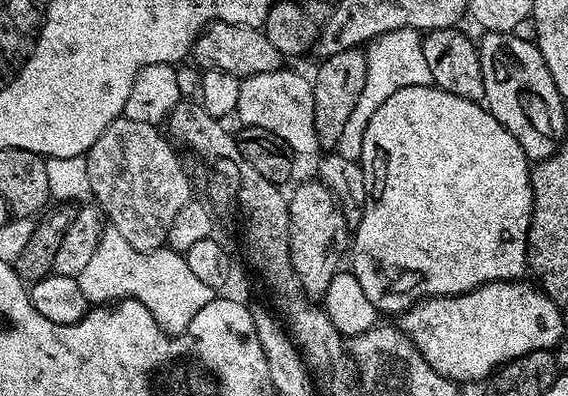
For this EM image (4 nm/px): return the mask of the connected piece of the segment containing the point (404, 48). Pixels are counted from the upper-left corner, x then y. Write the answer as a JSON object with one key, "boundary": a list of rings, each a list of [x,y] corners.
{"boundary":[[[412,28],[395,29],[383,33],[379,38],[368,44],[365,51],[367,61],[367,81],[363,81],[363,93],[359,93],[359,102],[355,104],[355,110],[343,128],[335,151],[336,154],[348,159],[360,160],[363,153],[363,133],[367,129],[367,121],[391,97],[391,93],[399,93],[399,89],[407,89],[415,85],[424,87],[432,84],[431,69],[427,69],[427,57],[423,57],[422,32],[413,31]]]}

